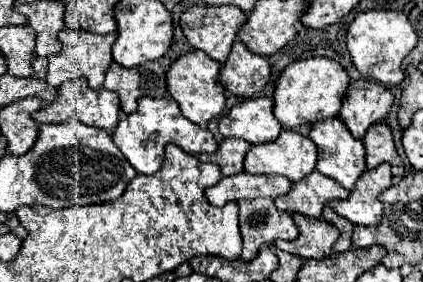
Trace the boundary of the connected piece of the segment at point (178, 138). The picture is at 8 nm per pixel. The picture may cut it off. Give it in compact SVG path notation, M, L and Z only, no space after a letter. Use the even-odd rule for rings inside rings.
M142 97L138 99L138 109L130 115L122 115L116 131L112 135L114 143L122 151L122 155L128 159L128 163L142 175L152 175L160 169L162 159L164 159L164 147L168 143L178 145L182 151L190 155L200 155L200 153L214 153L218 143L212 137L212 133L186 117L182 117L178 103L174 99L154 99L154 97Z

